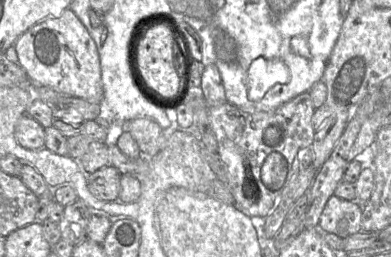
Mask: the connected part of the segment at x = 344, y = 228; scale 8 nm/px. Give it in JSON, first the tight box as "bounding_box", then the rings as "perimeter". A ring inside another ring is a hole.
{"bounding_box":[317,195,362,239],"perimeter":[[[332,195],[323,209],[317,227],[345,239],[362,230],[361,217],[361,204]]]}

